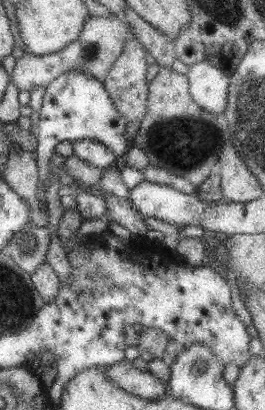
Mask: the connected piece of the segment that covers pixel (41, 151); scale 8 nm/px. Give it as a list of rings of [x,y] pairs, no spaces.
[[[70,70],[58,77],[55,77],[46,88],[42,106],[40,106],[39,118],[36,133],[37,146],[35,149],[35,161],[37,167],[37,192],[38,206],[45,212],[47,203],[44,197],[44,180],[48,179],[48,161],[58,142],[78,140],[98,140],[104,144],[116,157],[124,155],[128,149],[128,143],[124,137],[126,119],[114,109],[105,87],[101,80],[86,76],[78,70]]]

